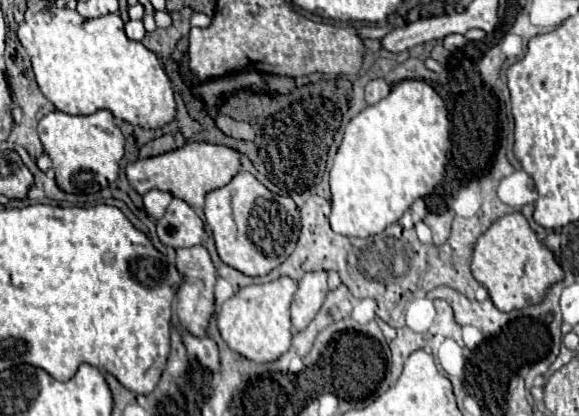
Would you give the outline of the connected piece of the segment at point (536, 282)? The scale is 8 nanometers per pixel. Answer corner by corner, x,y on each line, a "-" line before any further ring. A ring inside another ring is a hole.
517,211
493,221
493,225
479,235
471,255
471,273
489,291
489,297
499,311
541,303
549,285
563,279
563,269
555,263
553,253
537,239
527,219

